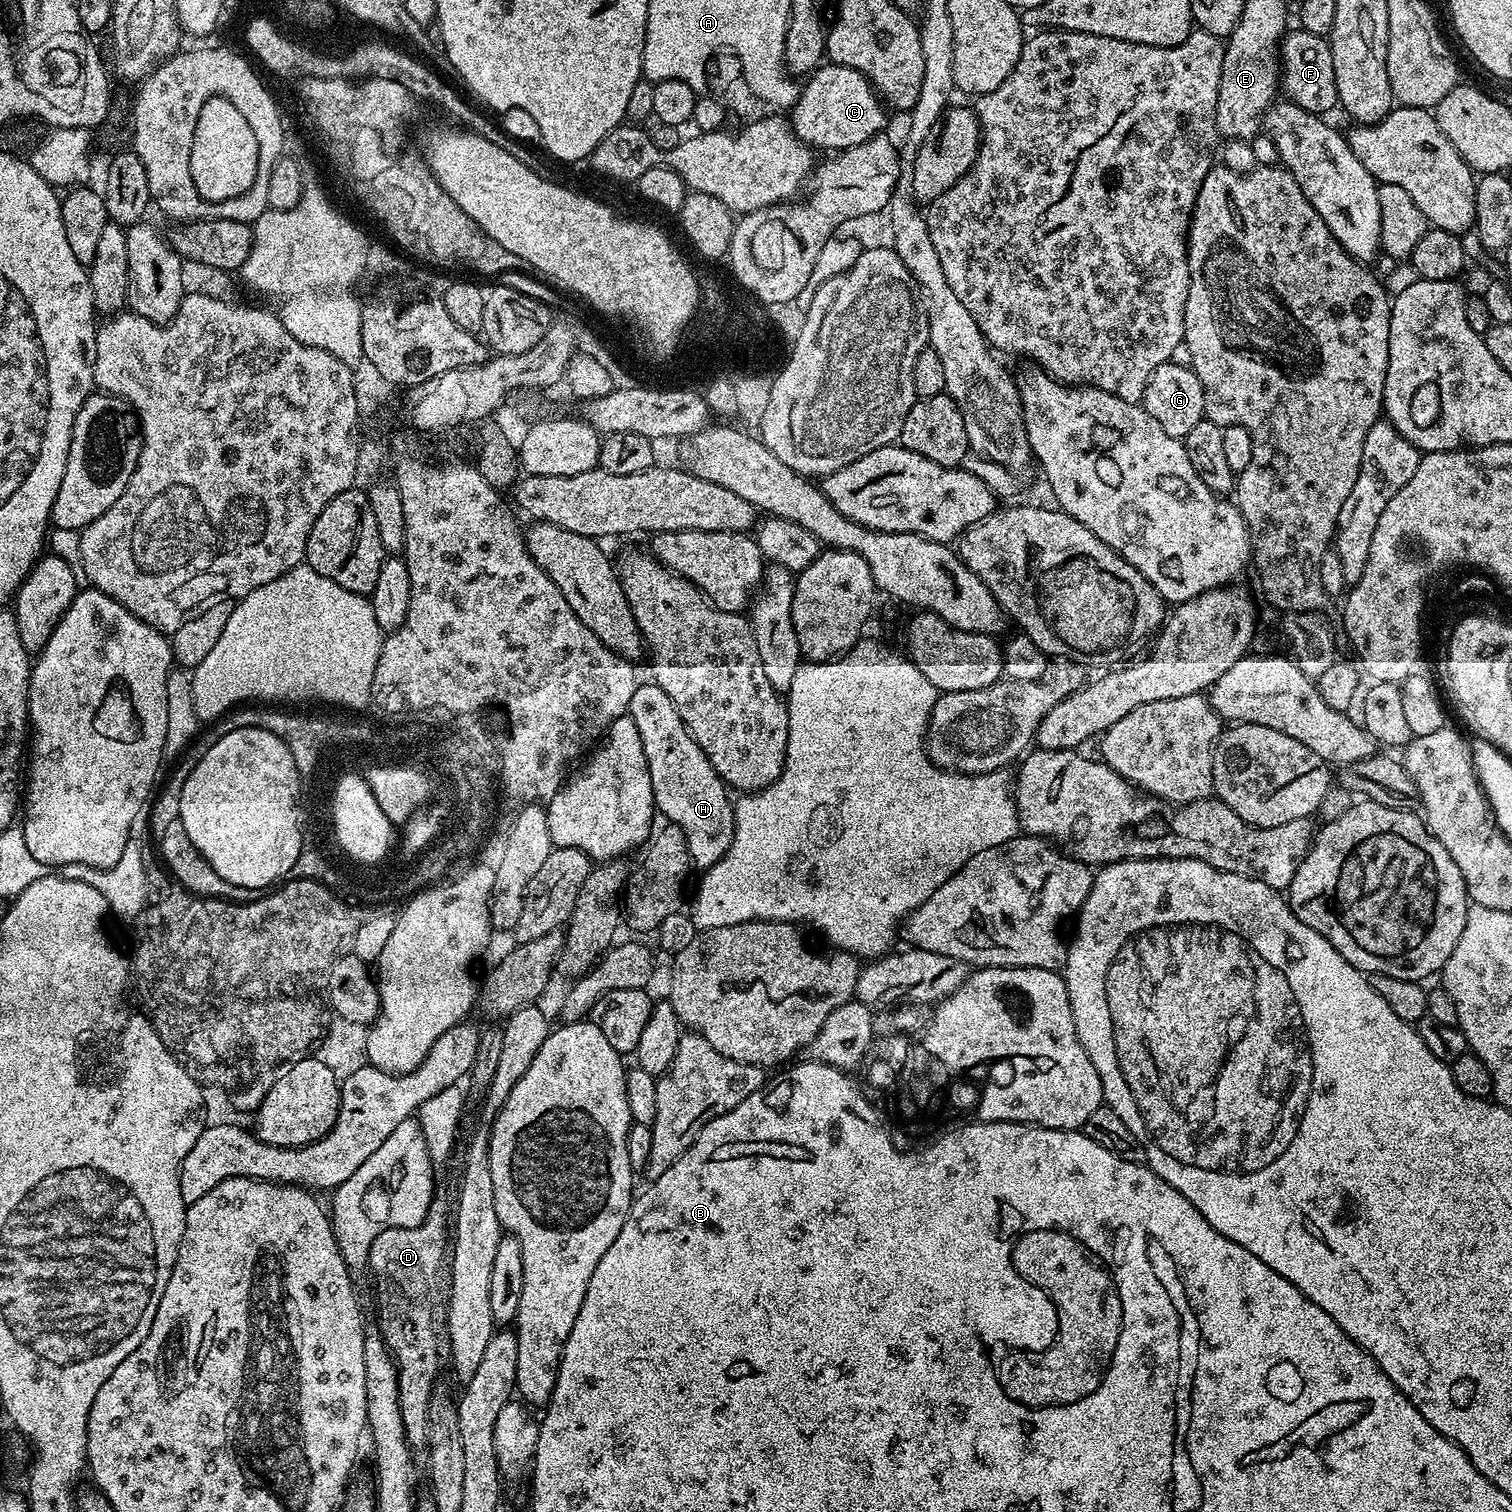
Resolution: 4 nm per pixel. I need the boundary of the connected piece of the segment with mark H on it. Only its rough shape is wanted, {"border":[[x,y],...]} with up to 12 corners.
{"border":[[655,682],[627,715],[646,750],[657,813],[692,863],[717,864],[734,800]]}

